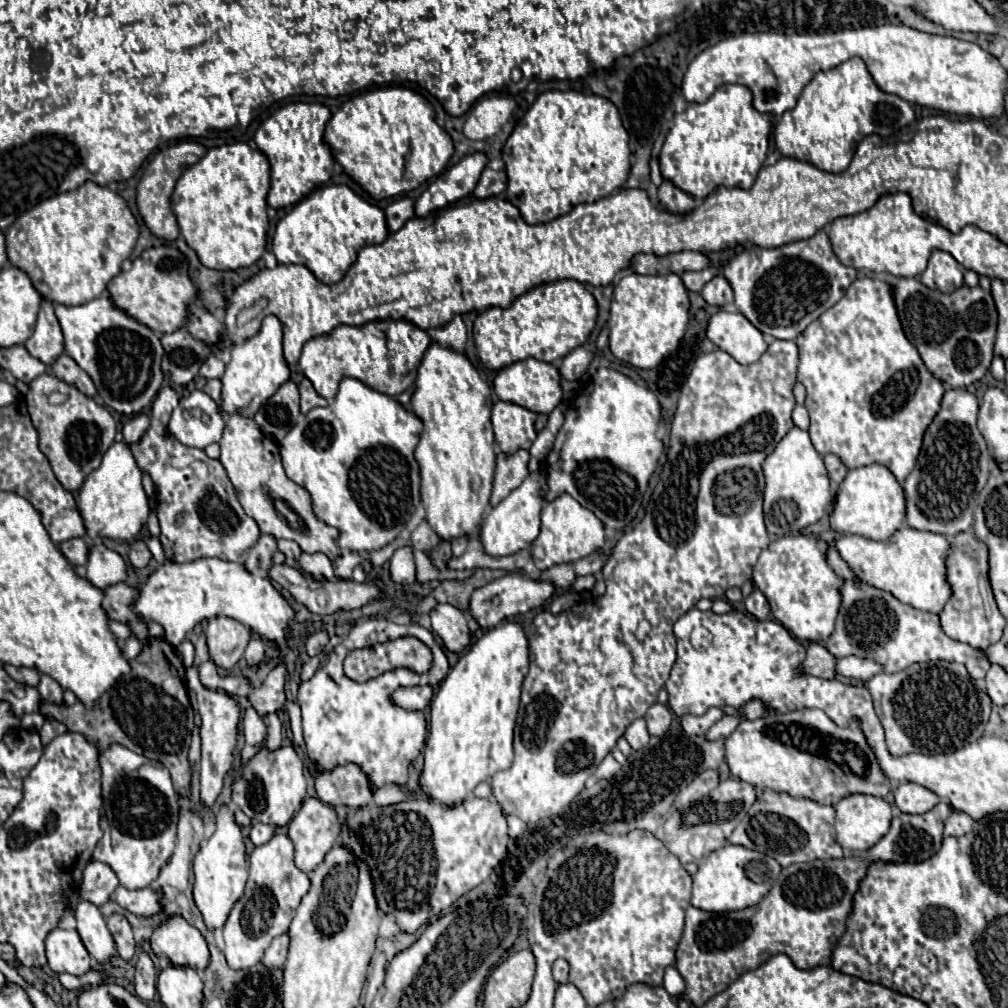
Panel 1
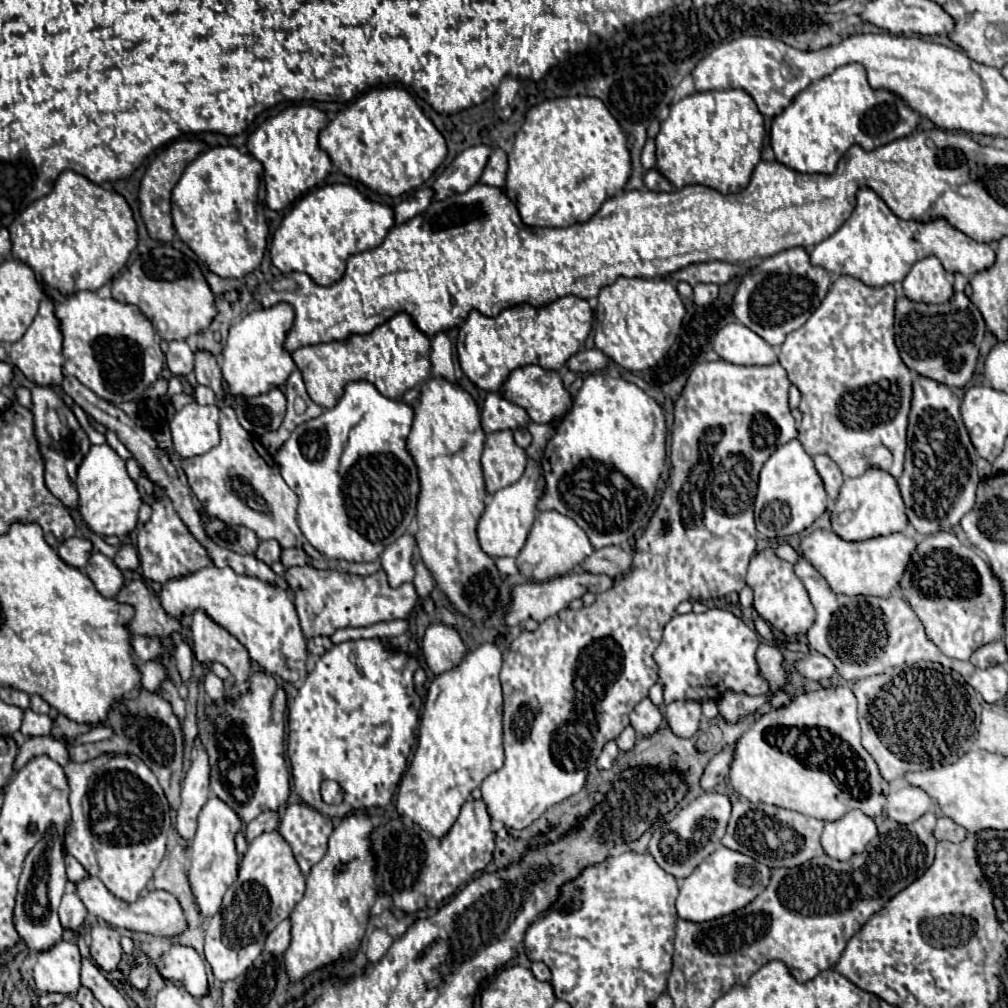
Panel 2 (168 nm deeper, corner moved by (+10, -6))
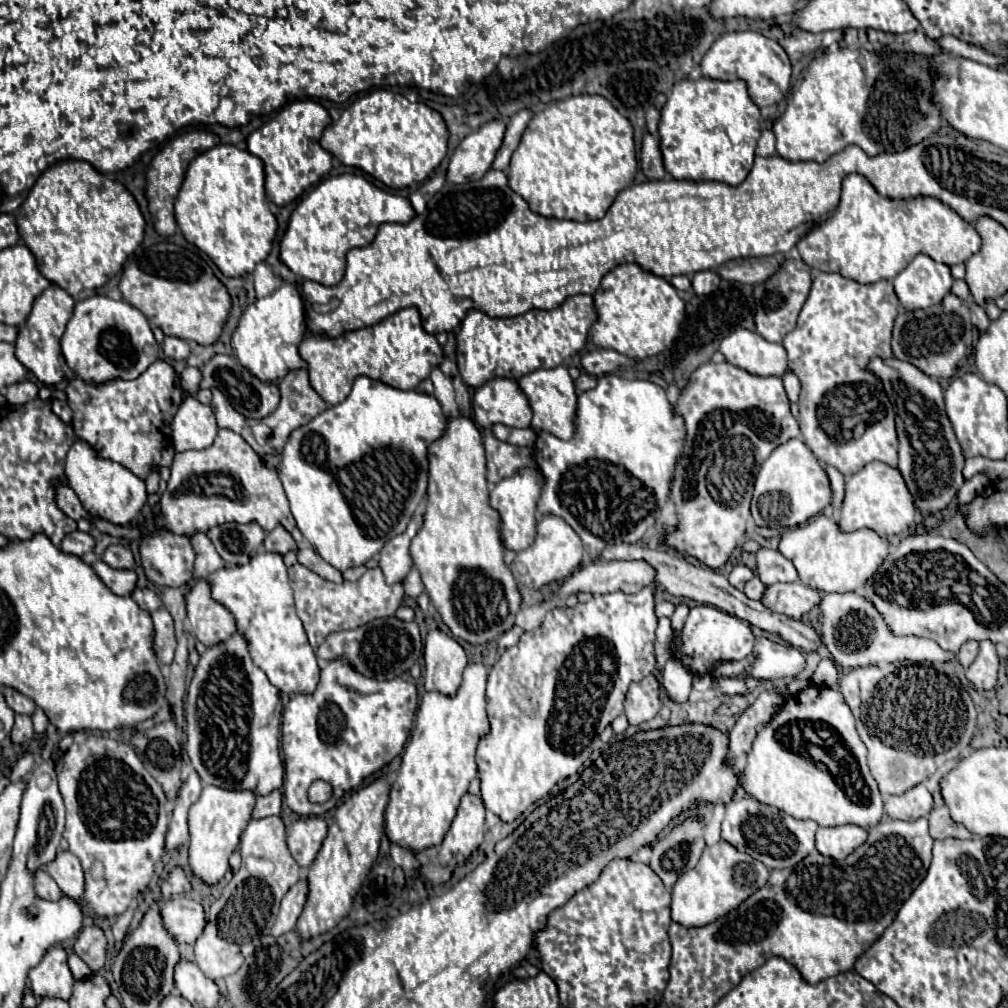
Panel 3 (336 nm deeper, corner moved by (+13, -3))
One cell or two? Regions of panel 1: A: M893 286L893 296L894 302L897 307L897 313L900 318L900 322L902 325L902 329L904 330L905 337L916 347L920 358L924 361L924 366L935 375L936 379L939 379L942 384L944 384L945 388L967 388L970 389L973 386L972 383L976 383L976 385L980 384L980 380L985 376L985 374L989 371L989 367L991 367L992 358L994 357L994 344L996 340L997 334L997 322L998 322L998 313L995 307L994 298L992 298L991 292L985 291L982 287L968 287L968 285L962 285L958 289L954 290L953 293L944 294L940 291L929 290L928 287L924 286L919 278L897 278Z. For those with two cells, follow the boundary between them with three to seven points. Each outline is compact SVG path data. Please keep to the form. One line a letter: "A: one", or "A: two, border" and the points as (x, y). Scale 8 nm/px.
A: one

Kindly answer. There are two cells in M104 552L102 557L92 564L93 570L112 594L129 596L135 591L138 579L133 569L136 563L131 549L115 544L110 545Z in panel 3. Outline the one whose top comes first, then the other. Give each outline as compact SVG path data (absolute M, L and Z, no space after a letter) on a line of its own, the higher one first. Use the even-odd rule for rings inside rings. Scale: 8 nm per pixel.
M115 544L110 545L104 552L101 557L102 561L116 570L133 569L136 564L129 547Z
M101 558L92 564L92 568L112 594L129 596L135 591L138 576L134 569L116 570L105 564Z

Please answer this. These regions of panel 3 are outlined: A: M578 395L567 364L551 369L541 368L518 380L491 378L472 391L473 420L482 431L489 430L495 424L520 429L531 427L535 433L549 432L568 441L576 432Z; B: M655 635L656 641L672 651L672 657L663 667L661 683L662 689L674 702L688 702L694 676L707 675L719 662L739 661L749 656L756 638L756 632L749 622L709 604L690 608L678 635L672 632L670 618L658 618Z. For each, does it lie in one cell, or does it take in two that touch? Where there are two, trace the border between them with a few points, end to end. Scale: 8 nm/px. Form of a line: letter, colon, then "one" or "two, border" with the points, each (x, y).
A: two, border (518, 380), (519, 388), (526, 396), (532, 412), (530, 426)
B: two, border (672, 657), (676, 657), (694, 675)

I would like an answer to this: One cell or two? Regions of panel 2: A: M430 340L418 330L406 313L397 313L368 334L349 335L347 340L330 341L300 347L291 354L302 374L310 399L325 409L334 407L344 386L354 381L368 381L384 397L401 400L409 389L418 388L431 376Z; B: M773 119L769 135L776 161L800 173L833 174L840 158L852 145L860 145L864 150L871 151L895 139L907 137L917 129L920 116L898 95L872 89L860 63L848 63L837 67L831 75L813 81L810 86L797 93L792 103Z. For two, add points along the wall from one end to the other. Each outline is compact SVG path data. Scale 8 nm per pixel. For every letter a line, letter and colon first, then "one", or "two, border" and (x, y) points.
A: one
B: one

